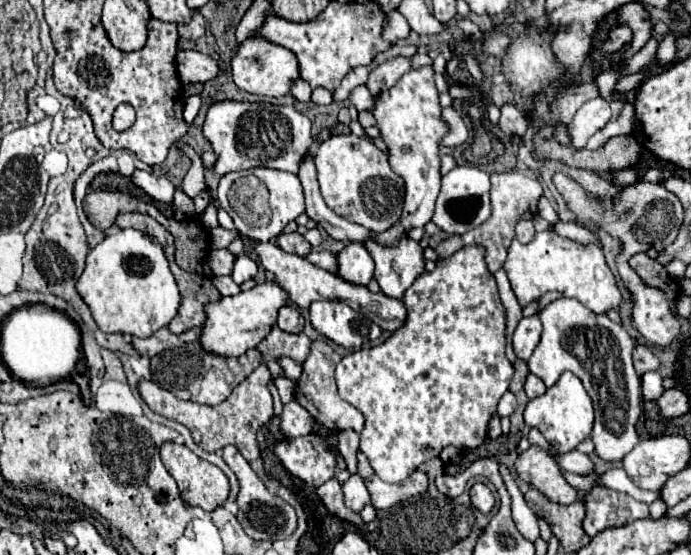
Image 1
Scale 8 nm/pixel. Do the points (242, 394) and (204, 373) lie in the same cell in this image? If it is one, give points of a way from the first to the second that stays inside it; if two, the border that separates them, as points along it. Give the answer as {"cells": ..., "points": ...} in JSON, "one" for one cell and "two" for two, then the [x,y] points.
{"cells":"two","points":[[152,381],[163,389],[171,391],[179,399],[194,401],[203,405],[217,406],[229,397],[237,385],[245,381],[261,363],[265,362]]}

